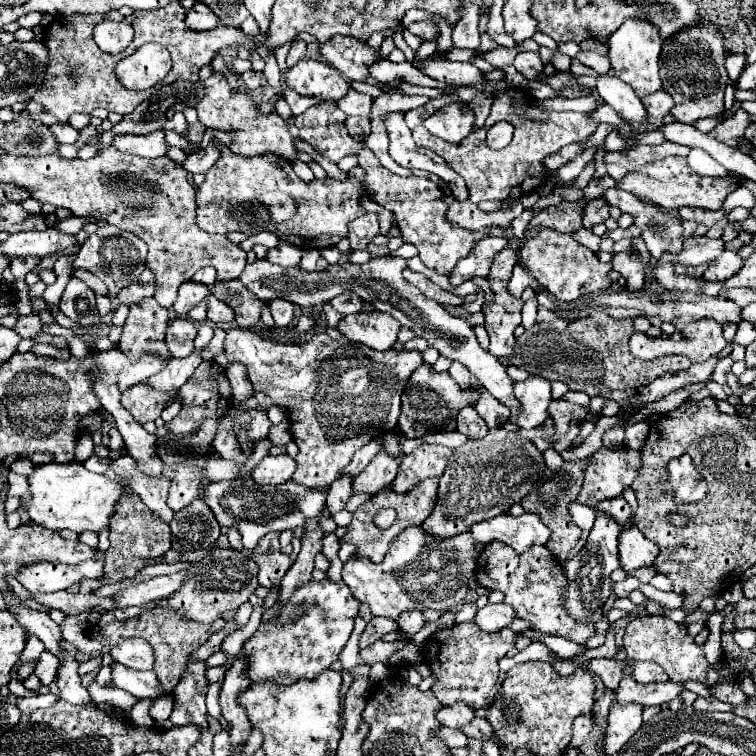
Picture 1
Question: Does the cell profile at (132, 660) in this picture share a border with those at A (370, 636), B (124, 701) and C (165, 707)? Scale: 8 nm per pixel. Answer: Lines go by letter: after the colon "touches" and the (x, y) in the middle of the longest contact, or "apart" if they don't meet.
A: apart
B: apart
C: apart

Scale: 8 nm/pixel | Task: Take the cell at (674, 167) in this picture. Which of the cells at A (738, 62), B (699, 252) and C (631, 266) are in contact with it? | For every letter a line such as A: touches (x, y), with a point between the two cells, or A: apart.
A: apart
B: apart
C: apart

